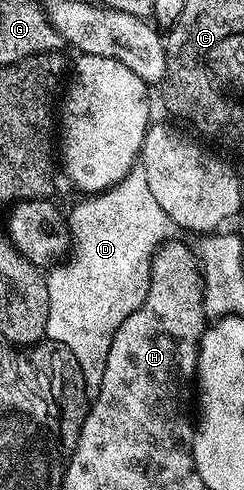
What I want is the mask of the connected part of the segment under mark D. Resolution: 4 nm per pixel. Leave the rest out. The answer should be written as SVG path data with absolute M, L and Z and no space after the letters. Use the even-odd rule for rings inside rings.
M137 164L129 171L129 175L110 186L108 190L102 190L94 193L86 202L81 202L73 211L68 211L67 221L69 223L69 231L71 233L72 243L77 246L77 256L67 265L58 264L48 271L45 283L47 284L47 296L49 297L49 315L47 316L47 328L45 329L45 338L50 342L58 342L59 344L71 348L71 352L75 356L75 360L79 360L79 368L81 375L85 377L85 386L89 388L96 387L101 381L101 373L105 367L105 357L109 351L111 340L115 336L115 332L119 328L119 324L123 324L123 320L127 320L127 316L131 316L131 312L135 312L143 304L143 300L149 291L149 270L153 266L153 256L157 253L157 247L166 241L169 228L171 229L170 218L159 204L159 200L155 198L151 187L148 184L147 172L144 165Z

